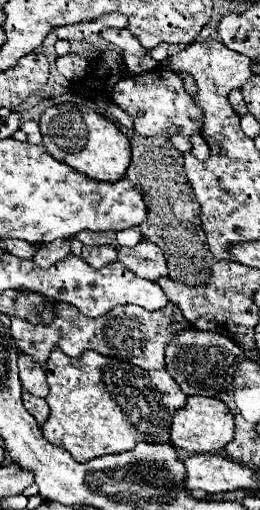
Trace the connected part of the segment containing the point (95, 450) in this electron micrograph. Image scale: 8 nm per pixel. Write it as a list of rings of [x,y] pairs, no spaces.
[[[54,349],[46,363],[46,377],[50,385],[46,397],[50,417],[42,425],[42,435],[48,443],[66,449],[78,463],[130,451],[140,441],[170,441],[172,413],[150,383],[148,371],[96,351],[86,351],[82,357],[68,357],[60,349]]]

